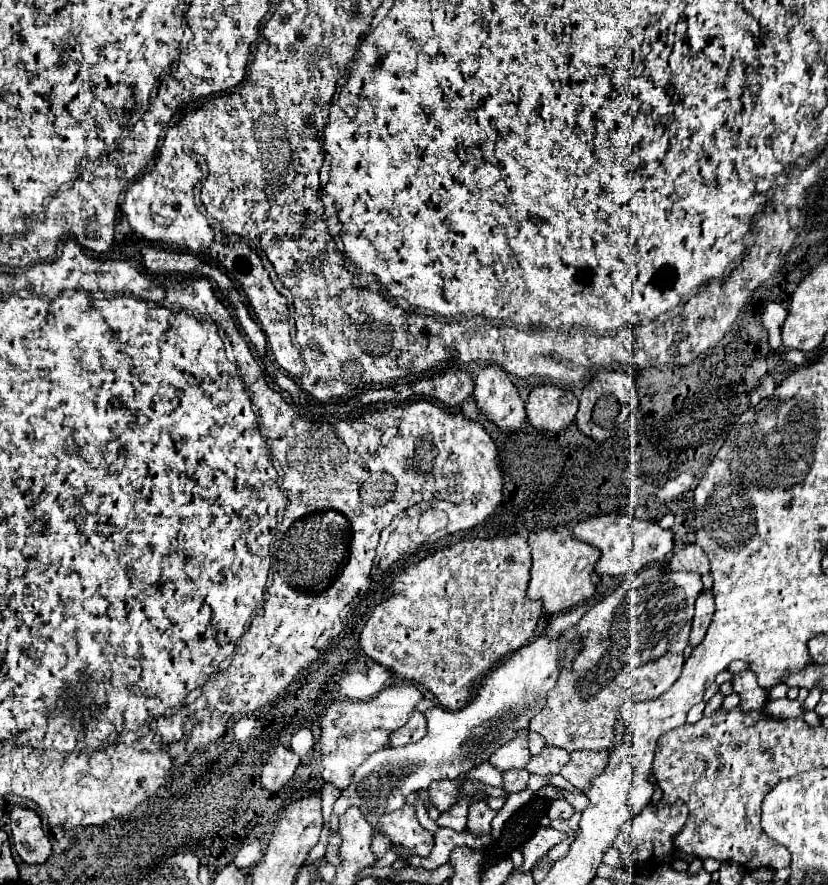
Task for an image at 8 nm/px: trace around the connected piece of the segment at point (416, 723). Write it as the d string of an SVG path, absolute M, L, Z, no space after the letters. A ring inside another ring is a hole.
M414 711L414 715L408 717L408 723L404 727L390 733L388 747L402 747L402 745L416 743L424 737L424 733L426 733L426 719L422 713Z

